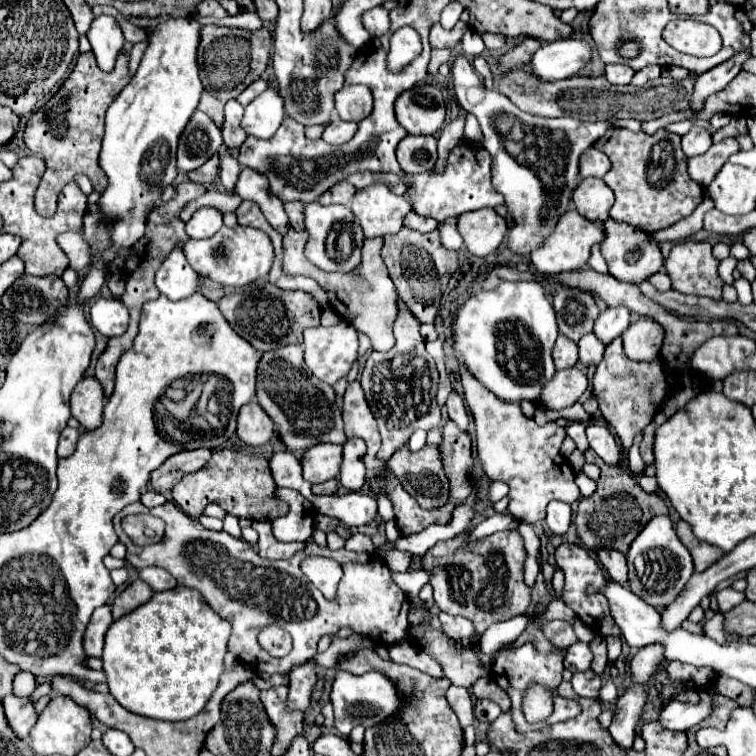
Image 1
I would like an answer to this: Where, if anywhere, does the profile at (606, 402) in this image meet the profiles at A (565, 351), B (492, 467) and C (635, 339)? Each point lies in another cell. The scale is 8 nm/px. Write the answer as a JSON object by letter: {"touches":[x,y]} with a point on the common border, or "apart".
{"A":"apart","B":"apart","C":{"touches":[631,358]}}

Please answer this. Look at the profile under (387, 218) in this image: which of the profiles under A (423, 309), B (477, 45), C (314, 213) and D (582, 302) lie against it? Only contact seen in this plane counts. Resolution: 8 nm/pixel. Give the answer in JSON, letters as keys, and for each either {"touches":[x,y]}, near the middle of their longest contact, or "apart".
{"A":{"touches":[394,233]},"B":"apart","C":{"touches":[356,222]},"D":"apart"}

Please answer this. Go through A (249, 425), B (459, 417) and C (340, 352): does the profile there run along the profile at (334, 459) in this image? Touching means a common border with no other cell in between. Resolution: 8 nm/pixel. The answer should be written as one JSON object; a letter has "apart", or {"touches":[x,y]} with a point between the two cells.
{"A":"apart","B":"apart","C":"apart"}

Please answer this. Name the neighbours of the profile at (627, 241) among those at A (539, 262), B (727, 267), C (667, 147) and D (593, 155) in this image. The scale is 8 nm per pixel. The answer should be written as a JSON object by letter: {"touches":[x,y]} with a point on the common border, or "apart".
{"A":{"touches":[604,233]},"B":"apart","C":{"touches":[631,224]},"D":"apart"}

